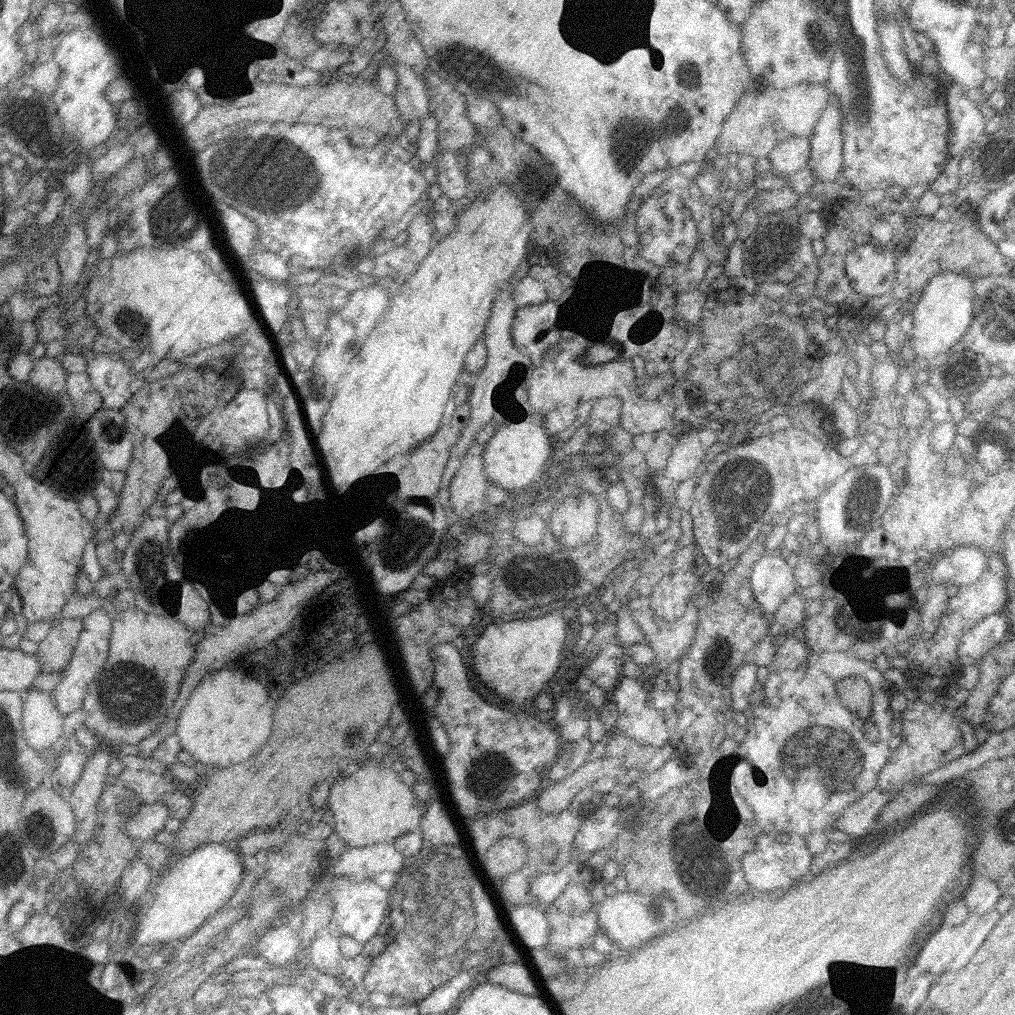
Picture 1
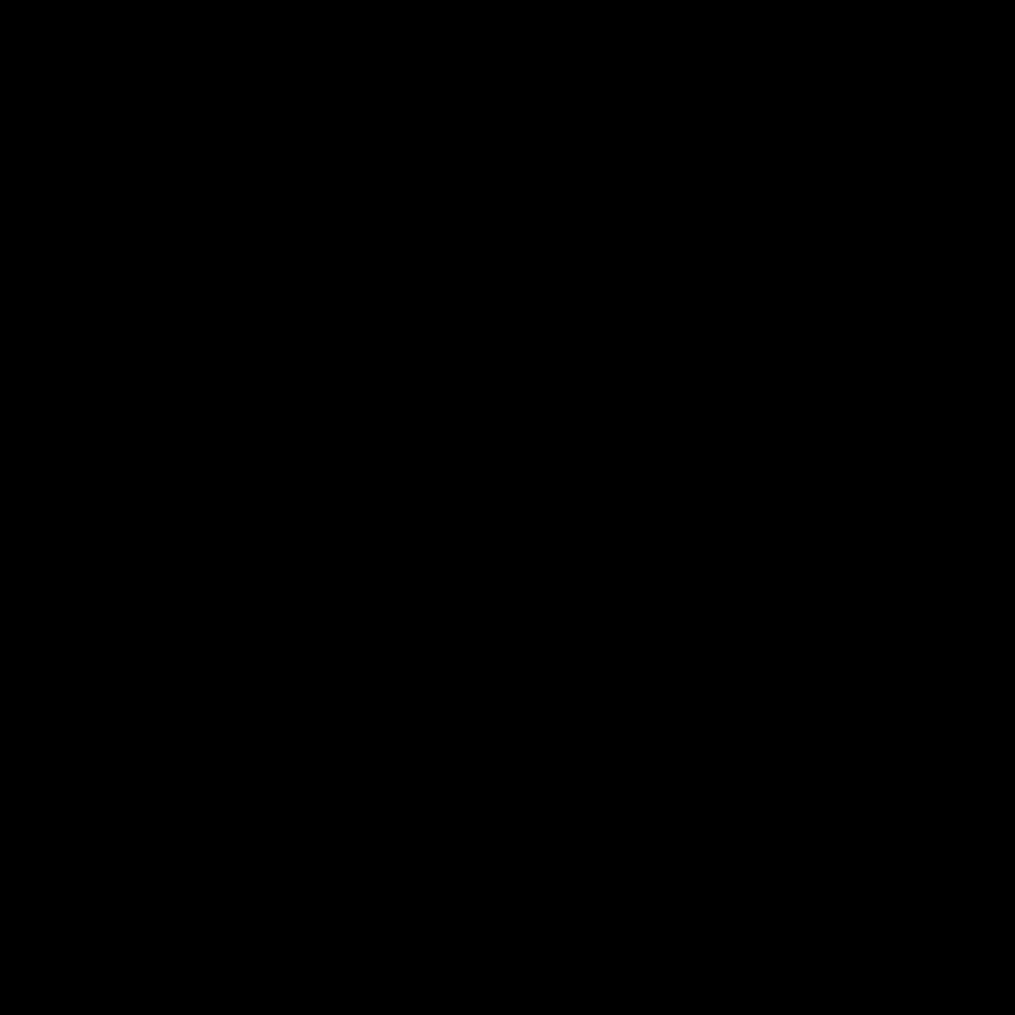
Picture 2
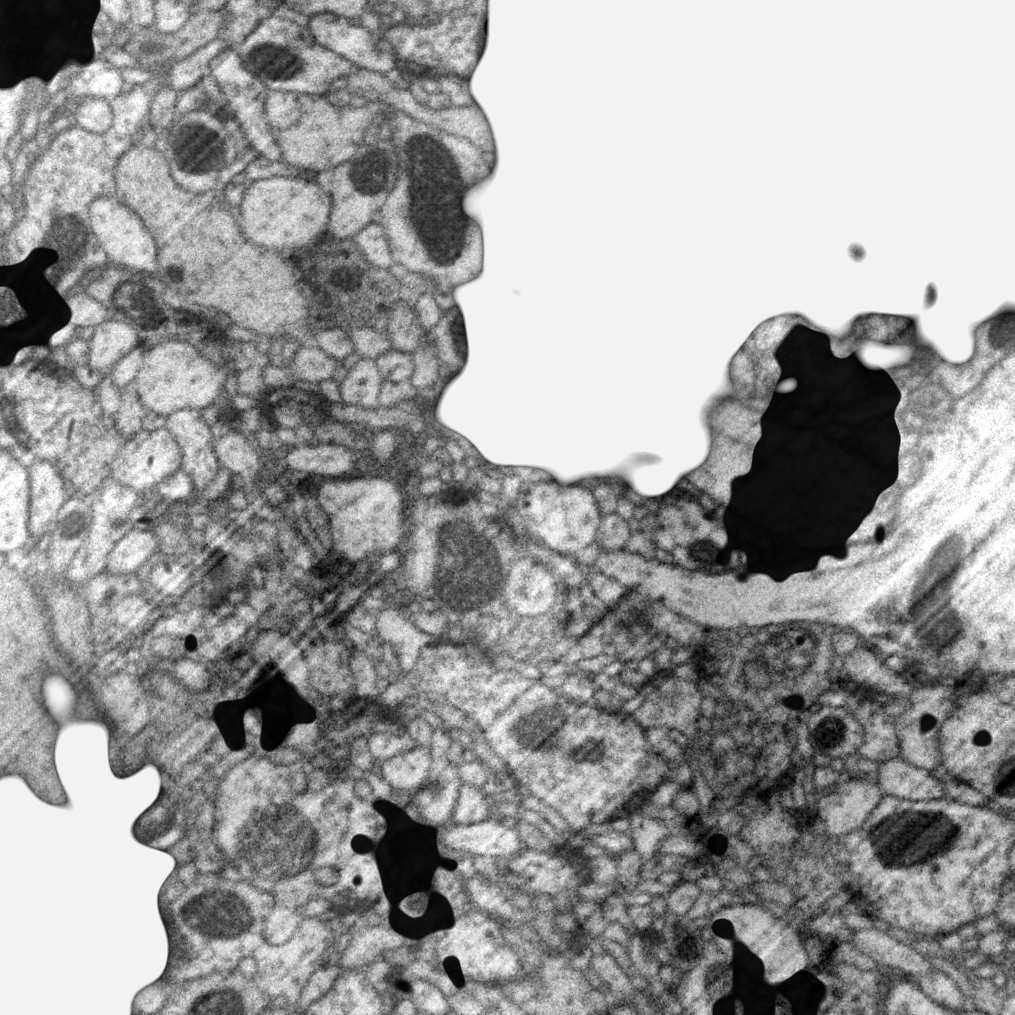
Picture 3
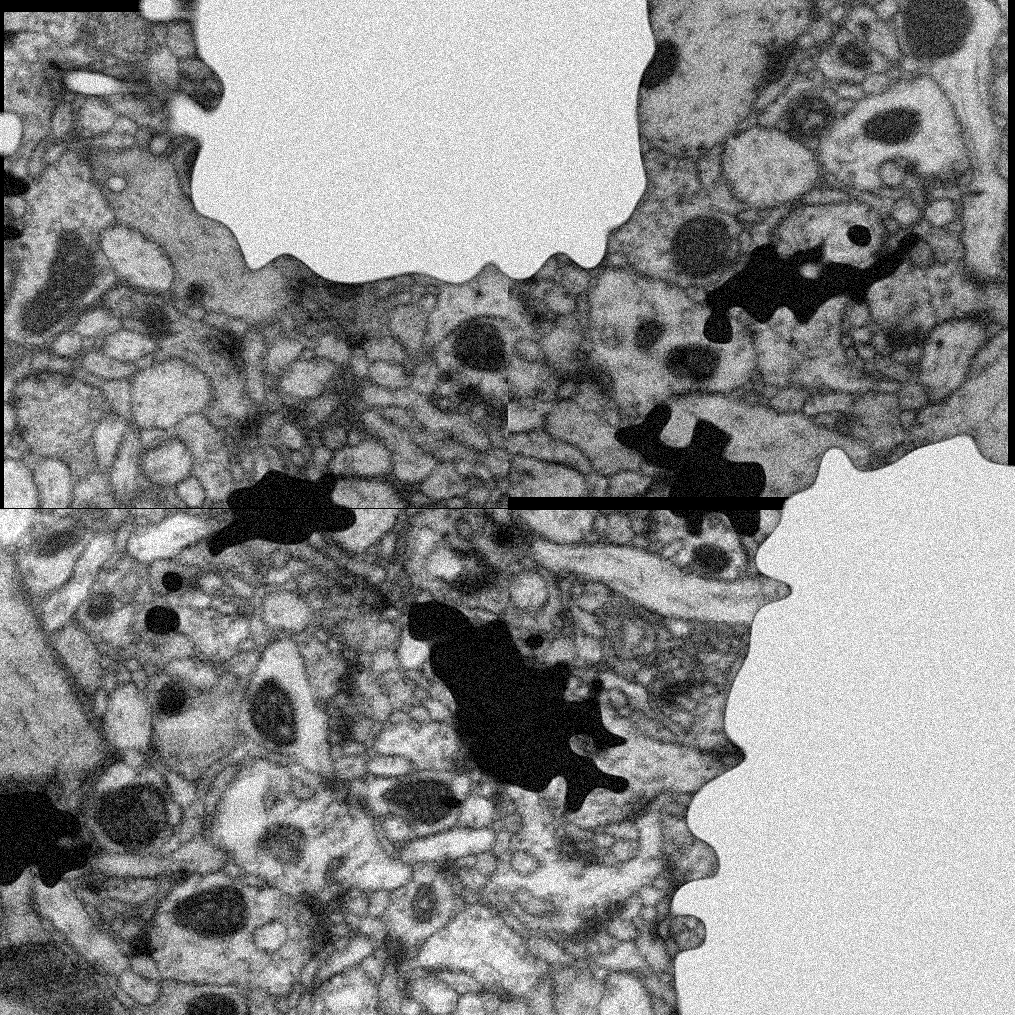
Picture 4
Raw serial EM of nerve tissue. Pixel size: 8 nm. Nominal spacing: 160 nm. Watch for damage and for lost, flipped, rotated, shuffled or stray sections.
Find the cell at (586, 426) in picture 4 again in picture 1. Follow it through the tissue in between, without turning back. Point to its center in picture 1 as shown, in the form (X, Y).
(422, 477)

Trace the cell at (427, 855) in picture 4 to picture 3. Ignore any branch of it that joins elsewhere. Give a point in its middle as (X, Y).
(490, 838)

